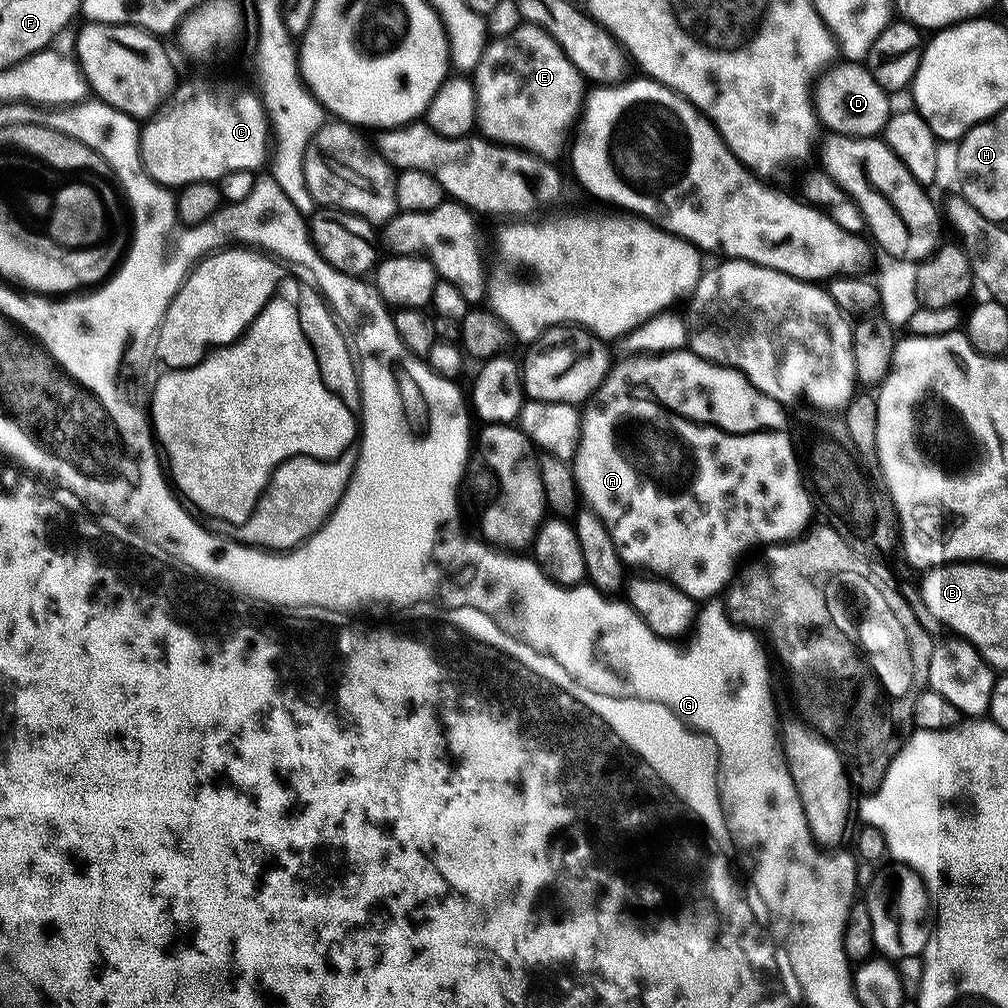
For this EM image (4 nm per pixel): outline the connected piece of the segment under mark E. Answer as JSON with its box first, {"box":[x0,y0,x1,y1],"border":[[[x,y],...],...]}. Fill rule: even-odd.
{"box":[474,22,586,162],"border":[[[524,22],[510,34],[489,39],[474,83],[479,135],[549,162],[565,155],[570,133],[582,116],[586,81],[546,29]]]}

